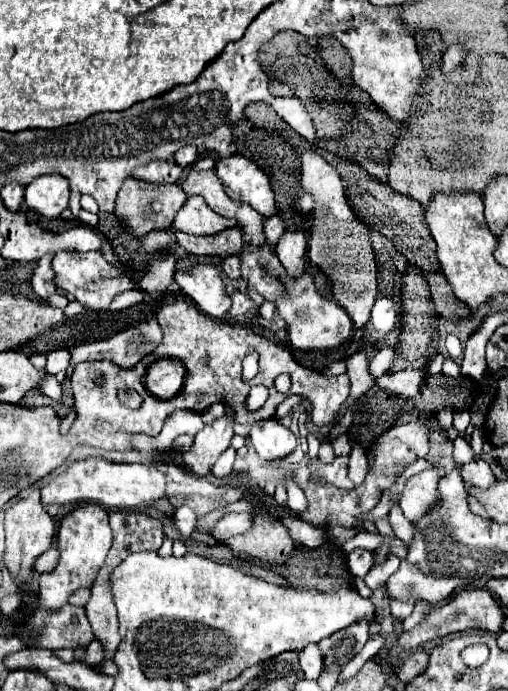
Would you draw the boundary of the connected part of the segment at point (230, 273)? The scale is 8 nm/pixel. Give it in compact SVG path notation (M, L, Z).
M227 256L223 258L223 264L221 264L223 272L227 278L231 280L239 280L241 278L241 272L239 272L239 256Z

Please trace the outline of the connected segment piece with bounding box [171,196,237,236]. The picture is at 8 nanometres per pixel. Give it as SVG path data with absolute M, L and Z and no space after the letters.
M189 196L185 206L181 206L181 210L175 216L175 222L171 226L175 230L187 232L187 234L203 236L203 234L217 234L225 228L233 228L233 226L237 226L237 222L231 220L231 218L217 216L207 206L207 202L203 202L203 198Z

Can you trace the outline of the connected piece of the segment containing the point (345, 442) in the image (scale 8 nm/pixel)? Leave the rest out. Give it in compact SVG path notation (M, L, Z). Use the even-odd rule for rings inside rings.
M347 434L340 435L337 439L333 441L333 448L335 455L349 456L351 453L352 445Z

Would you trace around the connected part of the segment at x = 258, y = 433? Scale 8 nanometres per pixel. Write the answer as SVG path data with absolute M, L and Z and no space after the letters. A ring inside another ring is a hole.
M277 418L257 420L251 426L249 438L261 460L283 458L291 454L297 446L295 434L289 428L285 428Z

